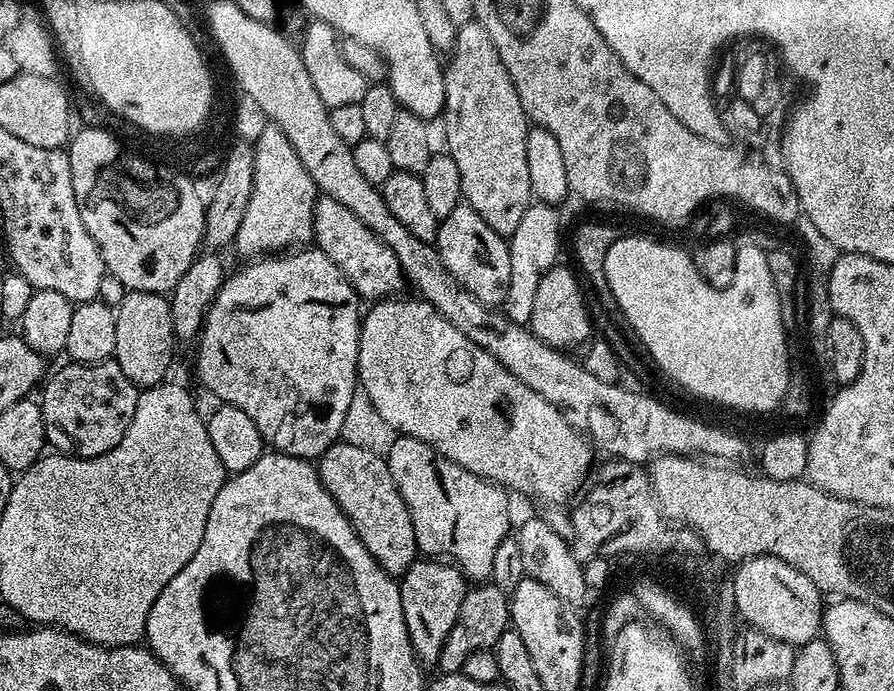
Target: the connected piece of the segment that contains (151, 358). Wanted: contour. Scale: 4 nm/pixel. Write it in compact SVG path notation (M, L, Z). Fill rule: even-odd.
M125 291L122 302L115 309L116 325L114 326L114 359L122 368L130 382L141 389L153 388L161 383L172 364L172 347L178 344L174 322L170 318L169 297L158 292L129 292Z

